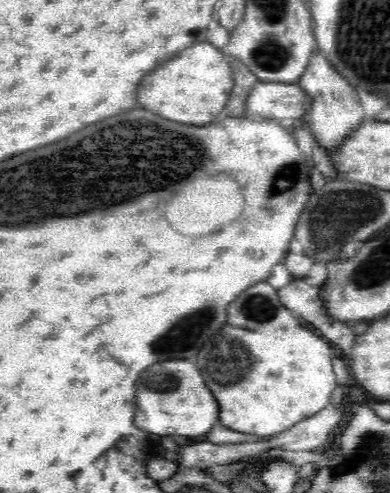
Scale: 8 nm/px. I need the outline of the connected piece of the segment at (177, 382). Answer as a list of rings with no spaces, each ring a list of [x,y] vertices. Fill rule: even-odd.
[[[174,358],[154,364],[150,368],[144,370],[144,374],[140,376],[136,390],[134,390],[135,410],[134,410],[134,425],[140,430],[146,430],[147,433],[154,432],[162,436],[186,436],[193,438],[203,435],[212,430],[212,426],[219,421],[220,406],[216,398],[210,394],[210,390],[206,388],[203,376],[200,374],[197,366],[194,366],[195,361],[191,359]]]

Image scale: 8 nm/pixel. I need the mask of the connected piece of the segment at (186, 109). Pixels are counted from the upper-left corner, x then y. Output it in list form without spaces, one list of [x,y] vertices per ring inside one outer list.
[[[208,42],[186,48],[182,54],[154,70],[154,74],[146,74],[146,78],[142,78],[142,86],[138,86],[136,108],[146,108],[168,120],[194,126],[204,126],[216,120],[218,112],[232,97],[234,84],[231,63],[224,56],[220,49]]]

